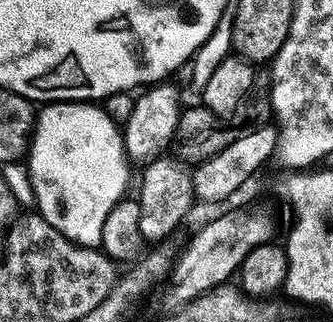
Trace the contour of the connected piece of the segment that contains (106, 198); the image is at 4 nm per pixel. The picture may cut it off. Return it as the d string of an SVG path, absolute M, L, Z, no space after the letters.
M53 102L38 111L25 155L31 190L35 193L37 213L57 232L78 246L98 247L103 240L103 225L111 209L124 201L131 170L122 129L104 112L102 105L86 102Z

